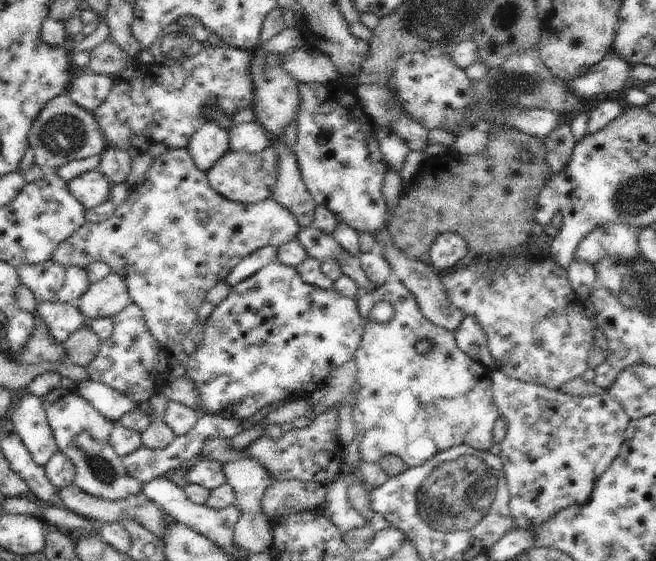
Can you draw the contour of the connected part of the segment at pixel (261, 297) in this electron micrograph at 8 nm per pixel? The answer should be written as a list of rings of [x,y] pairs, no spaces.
[[[278,260],[267,264],[264,268],[256,272],[256,274],[243,280],[240,284],[230,287],[228,298],[224,302],[221,302],[218,308],[214,309],[214,312],[208,317],[207,322],[203,324],[205,327],[201,347],[189,356],[186,366],[188,370],[186,376],[194,381],[201,396],[202,412],[204,415],[220,415],[225,419],[249,419],[256,412],[260,412],[264,406],[293,399],[307,399],[314,390],[323,389],[328,374],[335,368],[346,364],[346,362],[353,358],[356,350],[358,350],[363,332],[365,331],[365,322],[359,313],[358,307],[356,300],[342,296],[333,288],[321,289],[320,287],[305,283],[300,278],[295,267],[282,264]]]

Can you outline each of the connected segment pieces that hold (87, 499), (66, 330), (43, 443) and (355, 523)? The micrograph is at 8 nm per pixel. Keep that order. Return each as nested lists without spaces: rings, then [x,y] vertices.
[[[72,484],[65,489],[58,489],[62,497],[63,504],[67,509],[73,510],[75,513],[86,517],[88,520],[105,521],[106,523],[138,522],[138,524],[146,527],[151,533],[162,538],[163,532],[167,529],[166,513],[155,502],[148,500],[145,494],[137,494],[126,497],[125,499],[116,499],[111,501],[104,497],[89,495],[81,488]]]
[[[40,301],[35,307],[36,313],[42,318],[43,328],[48,330],[60,344],[88,322],[88,319],[73,302]]]
[[[24,395],[18,408],[9,416],[13,429],[20,435],[34,462],[40,466],[44,466],[58,451],[42,405],[39,396]]]
[[[338,476],[336,481],[328,482],[328,494],[319,508],[320,512],[324,513],[342,534],[371,524],[370,520],[354,509],[348,500],[348,486],[349,482],[343,476]]]

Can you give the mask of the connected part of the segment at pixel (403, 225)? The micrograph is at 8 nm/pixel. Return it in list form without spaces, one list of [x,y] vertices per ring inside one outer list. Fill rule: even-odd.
[[[510,129],[503,133],[490,133],[489,143],[480,154],[464,157],[451,148],[441,157],[427,158],[416,180],[404,190],[389,222],[394,244],[409,259],[424,259],[436,238],[444,233],[458,233],[478,255],[494,250],[505,254],[526,247],[535,225],[533,212],[536,195],[553,173],[545,161],[547,150],[543,142],[544,139],[540,137]],[[522,150],[527,150],[533,156],[530,162],[520,160]]]

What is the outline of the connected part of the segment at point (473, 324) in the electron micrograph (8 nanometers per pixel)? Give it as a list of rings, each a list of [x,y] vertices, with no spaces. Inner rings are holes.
[[[474,315],[465,316],[458,330],[455,330],[455,339],[462,352],[485,364],[491,371],[498,368],[487,345],[487,334]]]

